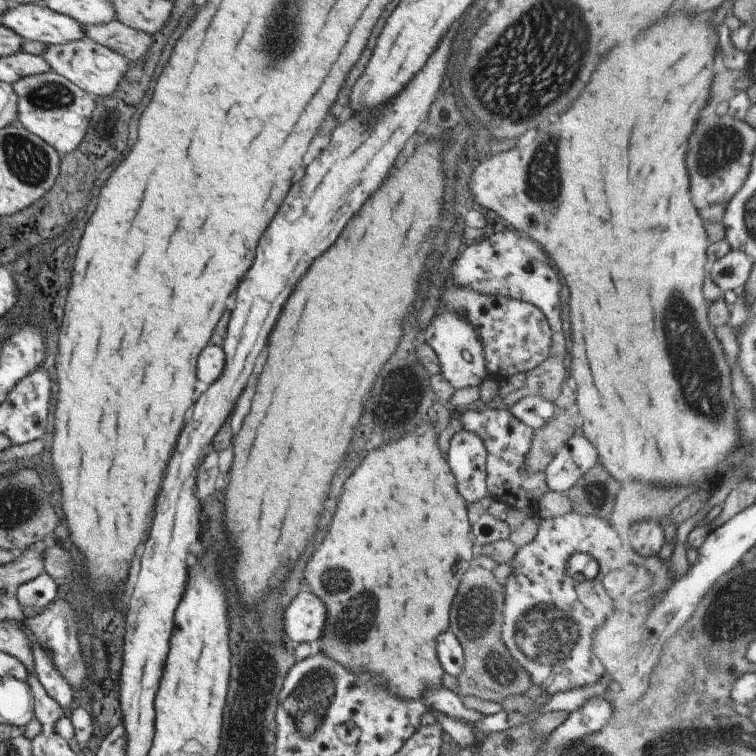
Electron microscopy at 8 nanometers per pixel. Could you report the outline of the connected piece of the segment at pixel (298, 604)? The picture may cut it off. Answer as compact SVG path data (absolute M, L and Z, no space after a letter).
M312 592L298 594L286 610L286 632L294 642L308 642L321 638L326 626L326 606Z

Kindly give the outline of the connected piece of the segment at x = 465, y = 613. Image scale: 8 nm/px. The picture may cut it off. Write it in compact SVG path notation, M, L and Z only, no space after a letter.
M472 564L468 572L462 576L458 594L454 598L452 610L450 610L450 630L456 634L456 638L465 649L465 664L462 674L458 674L458 695L461 698L470 698L470 694L478 694L478 698L502 698L502 694L512 696L524 696L524 692L531 685L529 674L518 665L503 644L501 637L503 623L503 585L494 576L491 570Z

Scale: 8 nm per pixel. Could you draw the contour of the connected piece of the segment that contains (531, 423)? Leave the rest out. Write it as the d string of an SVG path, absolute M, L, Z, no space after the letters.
M543 396L519 398L519 401L509 408L517 419L520 419L534 432L548 422L557 410L558 406L555 401L545 399Z

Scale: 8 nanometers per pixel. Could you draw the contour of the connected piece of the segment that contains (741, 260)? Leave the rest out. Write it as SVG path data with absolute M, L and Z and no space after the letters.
M733 249L730 254L715 260L709 269L712 278L724 292L739 292L748 284L754 265L749 254Z

